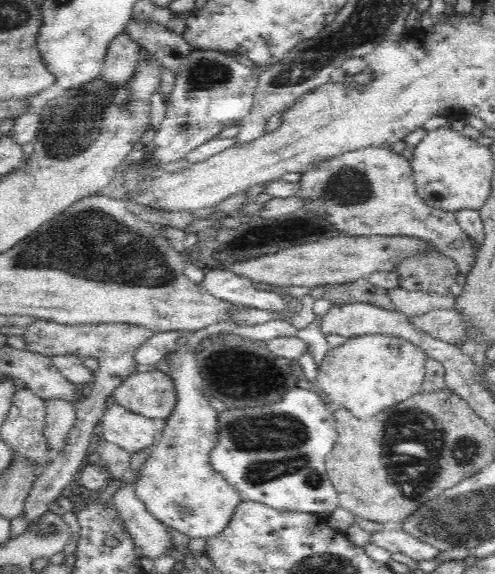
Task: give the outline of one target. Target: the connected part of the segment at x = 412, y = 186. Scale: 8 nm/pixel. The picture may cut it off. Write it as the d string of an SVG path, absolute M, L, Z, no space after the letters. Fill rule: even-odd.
M369 145L365 148L334 156L325 162L316 164L311 170L302 174L302 184L299 196L310 200L305 206L309 210L324 212L329 222L334 224L336 232L344 231L351 235L371 236L407 236L416 237L450 256L460 268L460 273L466 278L477 264L478 252L473 247L472 240L462 230L456 213L447 212L427 204L417 192L416 178L412 162L409 162L400 152L391 146Z

